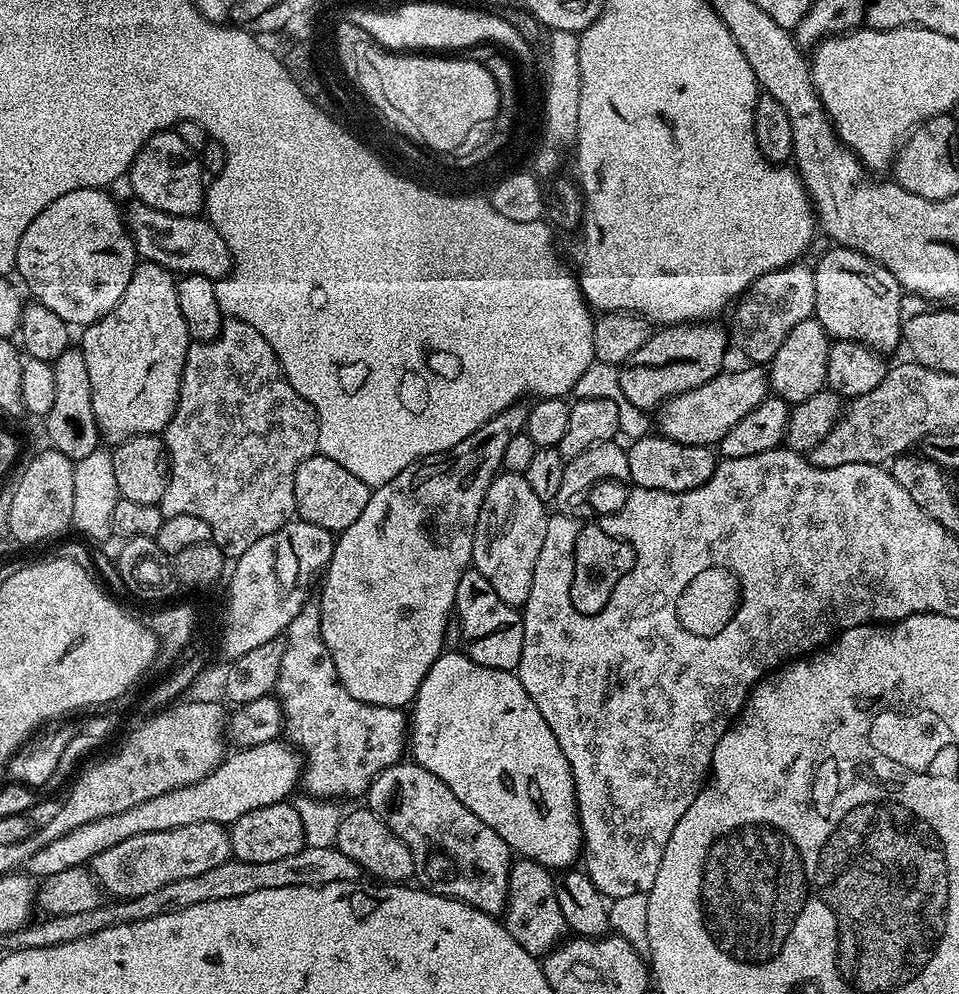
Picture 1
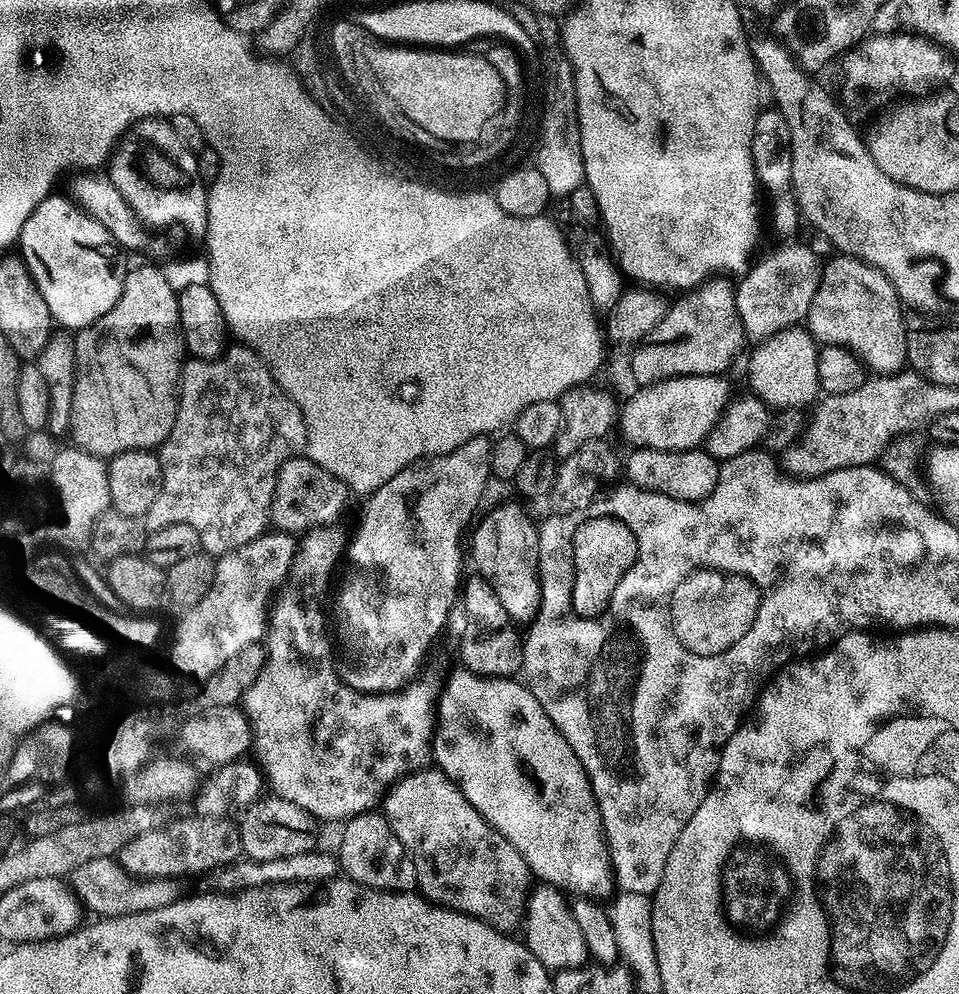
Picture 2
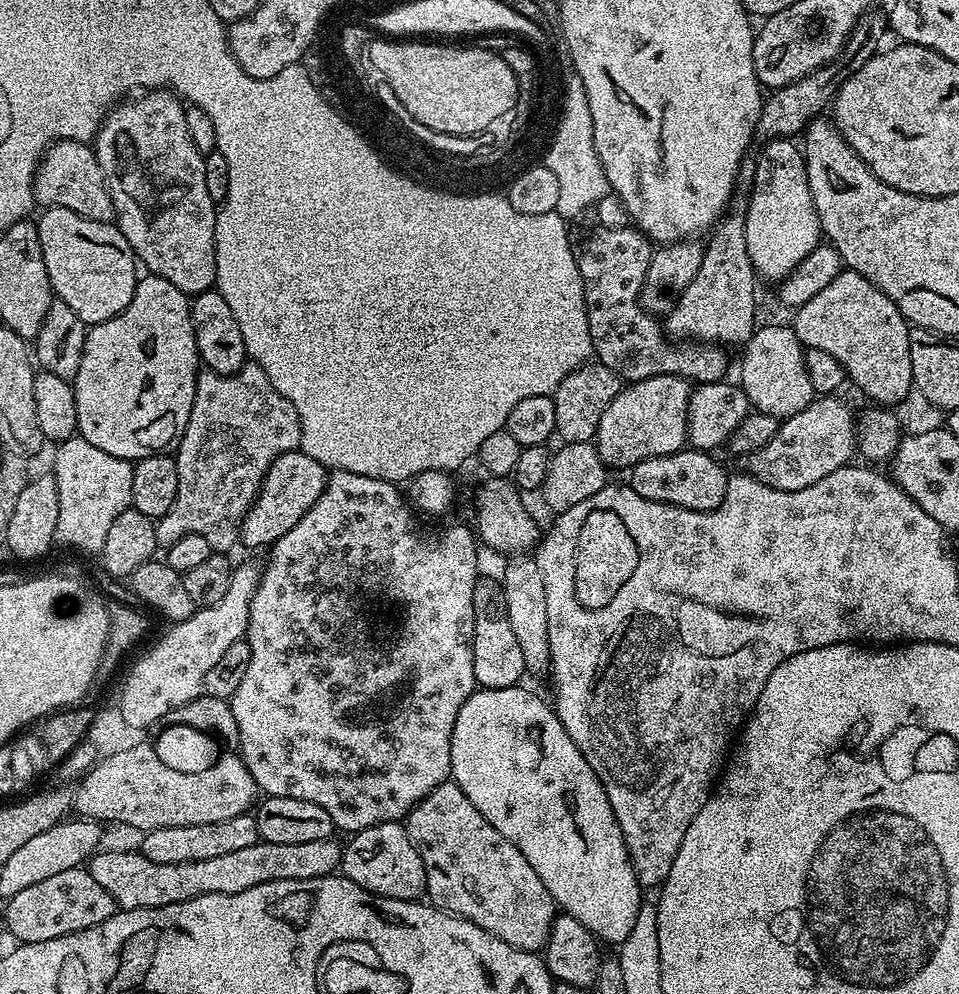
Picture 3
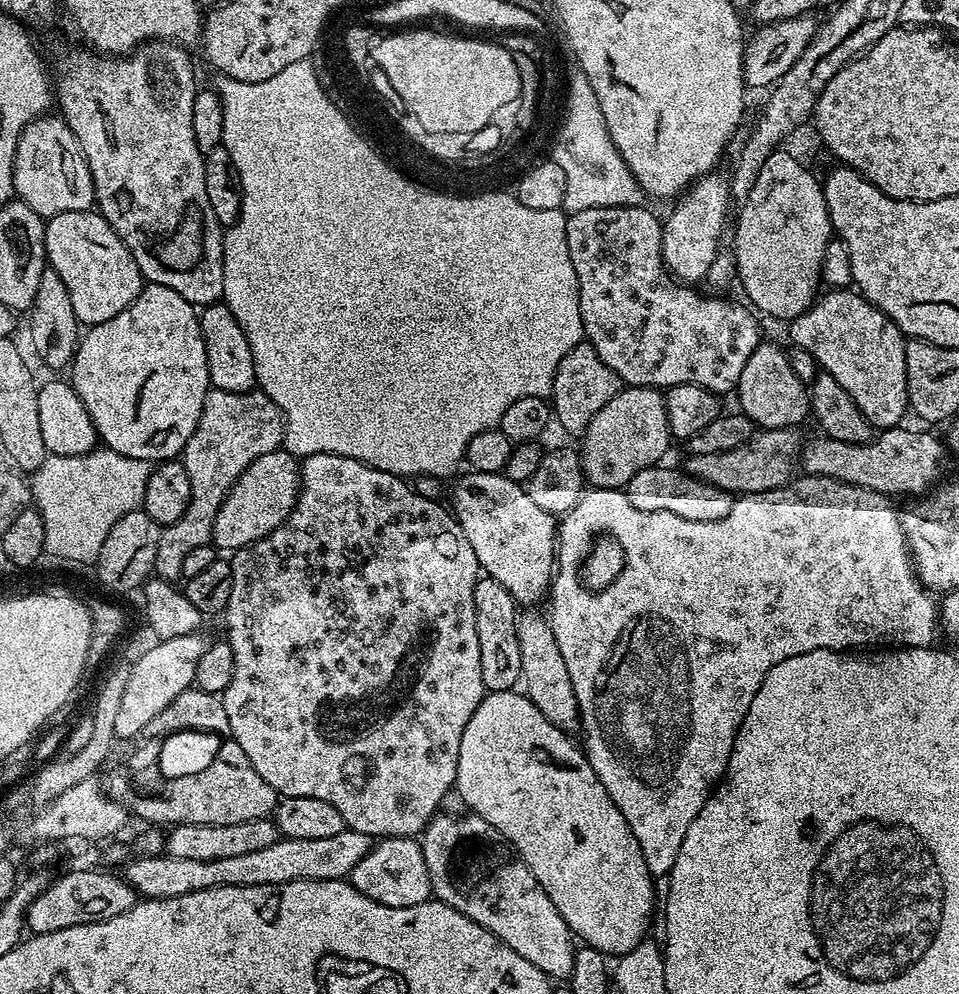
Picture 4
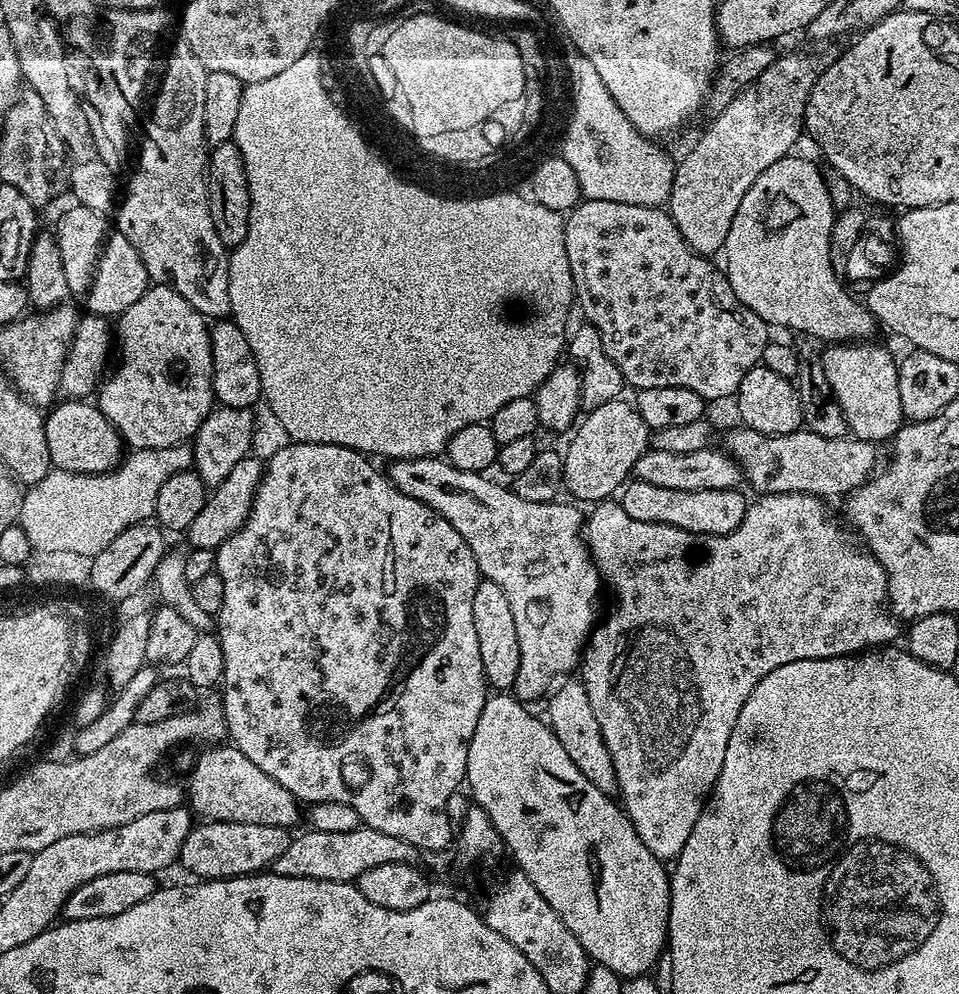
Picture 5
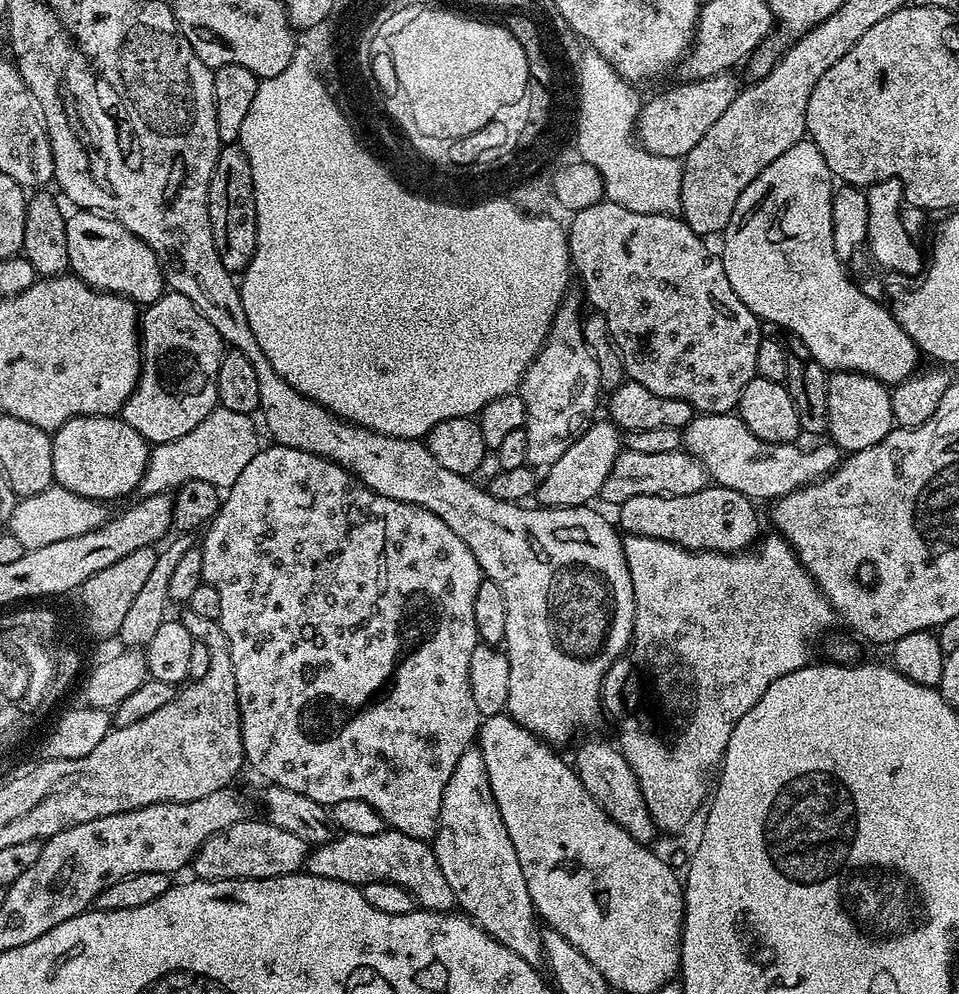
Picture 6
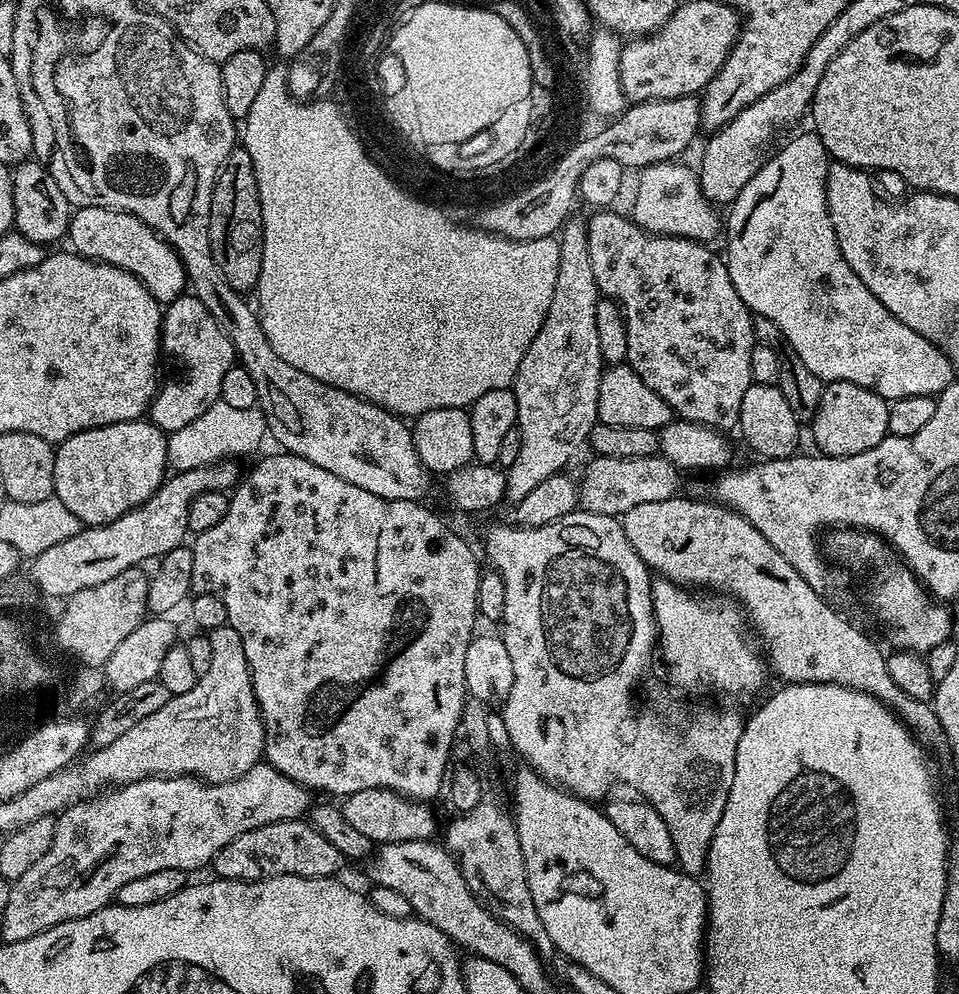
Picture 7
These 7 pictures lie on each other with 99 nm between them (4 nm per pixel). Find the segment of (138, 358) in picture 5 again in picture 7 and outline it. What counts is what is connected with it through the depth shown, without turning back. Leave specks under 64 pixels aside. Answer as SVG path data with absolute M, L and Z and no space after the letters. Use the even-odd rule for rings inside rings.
M191 294L179 296L174 303L167 305L163 309L160 322L160 355L168 360L168 373L163 373L156 389L156 396L152 399L150 409L150 419L165 434L170 434L174 430L182 430L182 426L187 426L189 422L194 422L198 414L202 414L211 404L215 404L220 398L222 390L222 378L226 378L226 370L230 370L237 363L238 357L230 338L218 326L218 322L202 306L202 302Z

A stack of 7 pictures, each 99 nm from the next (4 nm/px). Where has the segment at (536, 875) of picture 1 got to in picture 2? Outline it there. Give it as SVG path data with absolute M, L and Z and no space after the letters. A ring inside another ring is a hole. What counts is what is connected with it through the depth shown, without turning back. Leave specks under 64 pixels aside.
M543 882L537 883L528 896L528 909L524 912L522 925L523 943L549 970L562 968L582 968L589 963L590 957L586 950L586 942L582 939L582 930L572 913L569 897L559 888Z

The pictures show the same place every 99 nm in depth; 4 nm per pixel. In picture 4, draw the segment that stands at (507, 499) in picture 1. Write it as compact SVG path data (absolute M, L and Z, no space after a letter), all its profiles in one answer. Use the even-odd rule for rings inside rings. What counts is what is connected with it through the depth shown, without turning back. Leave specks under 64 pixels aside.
M524 610L516 617L516 633L518 634L518 650L522 653L522 670L520 684L524 695L542 710L542 714L554 726L563 732L575 733L580 726L578 698L574 698L574 686L570 686L570 673L566 670L566 661L562 659L562 650L558 650L558 642L554 638L549 617L535 616L535 611Z

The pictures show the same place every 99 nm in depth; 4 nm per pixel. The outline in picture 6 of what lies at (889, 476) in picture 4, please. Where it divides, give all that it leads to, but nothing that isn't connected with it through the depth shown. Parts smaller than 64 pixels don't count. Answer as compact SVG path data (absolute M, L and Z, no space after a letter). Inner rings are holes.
M735 411L693 415L682 430L682 448L702 466L719 487L738 490L753 502L774 502L794 490L823 480L839 466L842 453L835 444L825 442L817 448L800 448L799 443L771 444L754 435Z

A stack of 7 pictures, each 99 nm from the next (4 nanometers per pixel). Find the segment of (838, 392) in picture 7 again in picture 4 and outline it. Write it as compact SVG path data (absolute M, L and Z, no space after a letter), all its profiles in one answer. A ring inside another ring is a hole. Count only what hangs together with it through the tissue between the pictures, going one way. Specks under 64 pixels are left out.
M828 290L819 298L812 301L809 308L798 314L787 325L791 343L802 350L810 350L814 354L817 365L823 371L829 372L854 398L854 406L862 412L872 424L873 429L883 430L895 428L909 411L908 387L906 386L906 337L900 327L882 310L878 310L869 300L855 290Z

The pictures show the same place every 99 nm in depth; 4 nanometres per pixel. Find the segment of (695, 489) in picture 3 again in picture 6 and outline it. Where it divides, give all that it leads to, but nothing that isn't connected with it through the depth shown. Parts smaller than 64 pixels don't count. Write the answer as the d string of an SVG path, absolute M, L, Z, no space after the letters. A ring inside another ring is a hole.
M709 486L702 489L698 494L682 494L681 496L638 494L634 498L626 498L626 502L622 502L618 506L618 512L620 512L618 524L629 536L658 538L671 544L677 544L680 548L689 548L692 552L735 554L751 549L761 535L760 520L756 517L756 508L757 505L738 490L730 490L719 486Z

